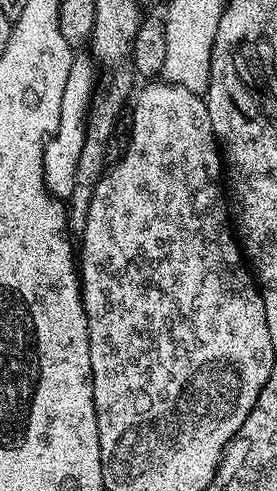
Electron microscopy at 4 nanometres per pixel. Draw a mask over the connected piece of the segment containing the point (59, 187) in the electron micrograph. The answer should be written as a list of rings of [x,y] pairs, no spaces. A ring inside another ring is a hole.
[[[73,57],[70,77],[66,80],[66,92],[62,92],[62,116],[58,124],[58,132],[49,140],[44,149],[44,184],[49,194],[61,200],[66,200],[70,192],[74,192],[78,156],[82,156],[84,143],[84,125],[90,113],[92,95],[98,89],[95,69],[97,70],[97,67],[91,57]]]

